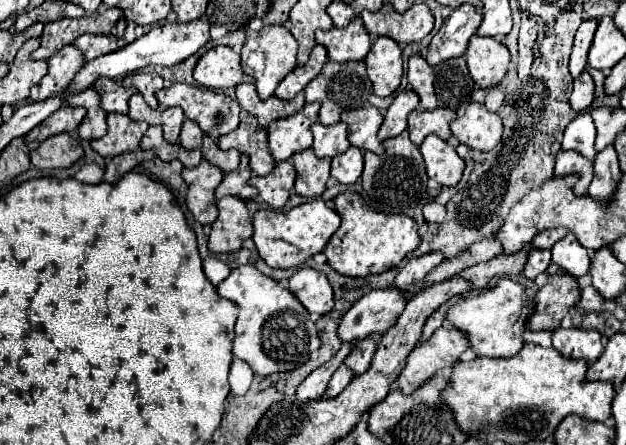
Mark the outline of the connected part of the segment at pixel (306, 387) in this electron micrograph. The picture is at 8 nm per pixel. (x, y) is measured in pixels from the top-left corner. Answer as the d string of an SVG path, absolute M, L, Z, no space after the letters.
M331 359L331 361L327 361L323 367L315 369L315 371L299 385L297 397L299 397L301 401L319 399L319 397L325 393L327 383L329 383L329 379L333 377L333 373L337 371L337 367L339 367L339 365L333 365L333 359Z

